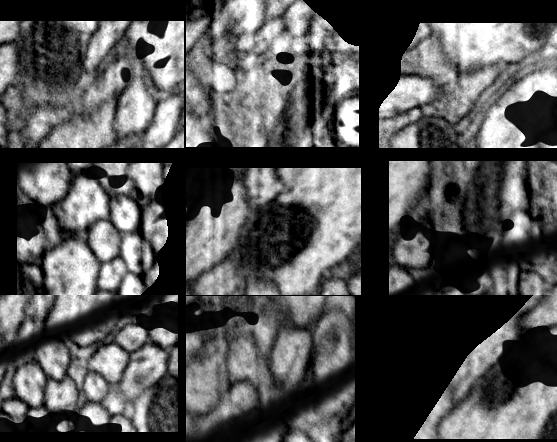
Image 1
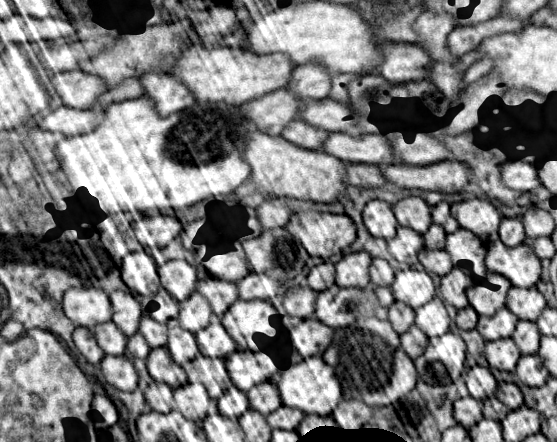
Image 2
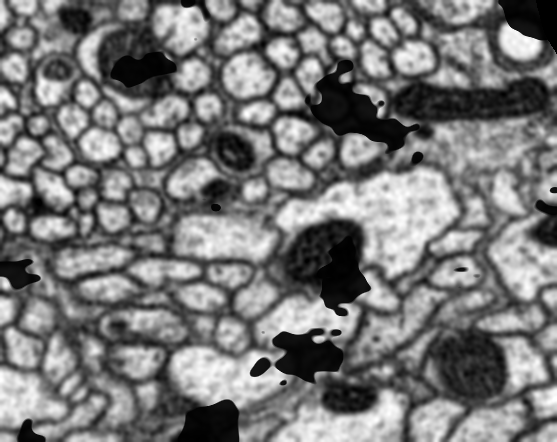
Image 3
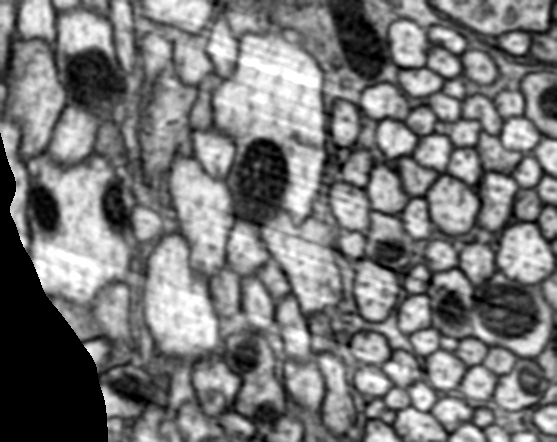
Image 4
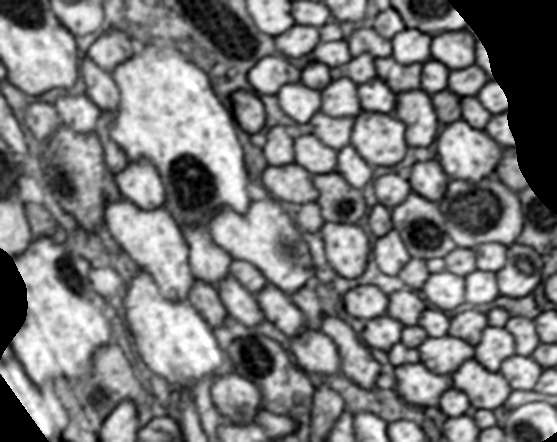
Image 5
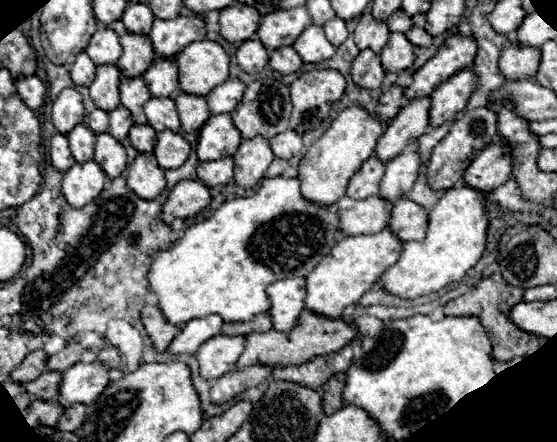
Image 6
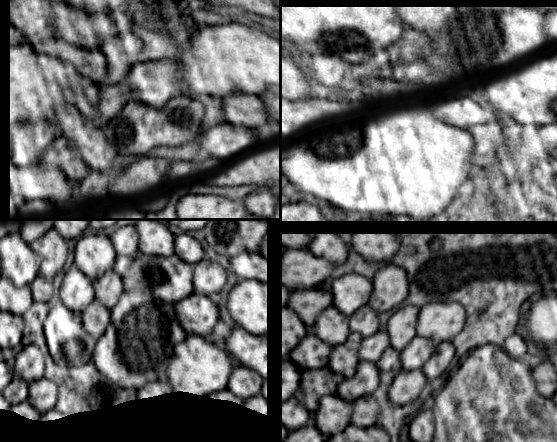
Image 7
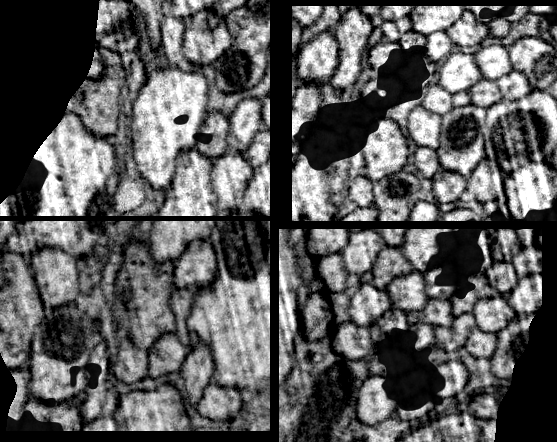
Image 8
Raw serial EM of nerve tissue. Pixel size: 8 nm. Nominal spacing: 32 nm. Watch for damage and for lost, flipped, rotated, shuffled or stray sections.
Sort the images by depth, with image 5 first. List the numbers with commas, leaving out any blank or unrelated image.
5, 8, 4, 7, 2, 1, 6, 3

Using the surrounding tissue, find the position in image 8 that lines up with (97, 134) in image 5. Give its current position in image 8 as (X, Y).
(176, 332)

